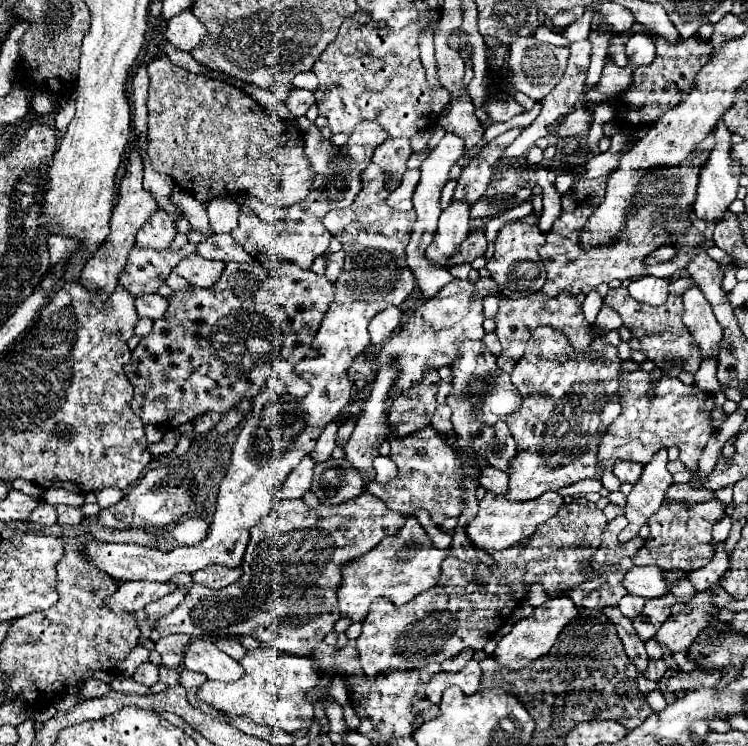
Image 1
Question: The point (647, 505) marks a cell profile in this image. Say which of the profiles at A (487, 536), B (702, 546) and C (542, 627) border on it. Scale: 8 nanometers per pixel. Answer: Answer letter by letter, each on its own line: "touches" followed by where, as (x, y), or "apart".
A: apart
B: touches (656, 511)
C: apart

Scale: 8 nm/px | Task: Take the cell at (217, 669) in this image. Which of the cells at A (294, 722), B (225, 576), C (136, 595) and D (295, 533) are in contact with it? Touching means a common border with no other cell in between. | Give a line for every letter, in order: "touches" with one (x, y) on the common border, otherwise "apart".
A: touches (231, 681)
B: apart
C: apart
D: touches (203, 637)

